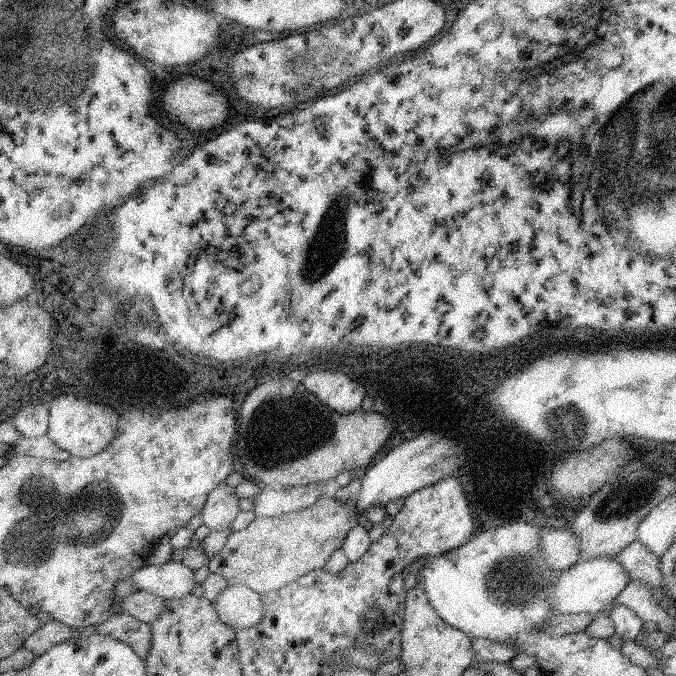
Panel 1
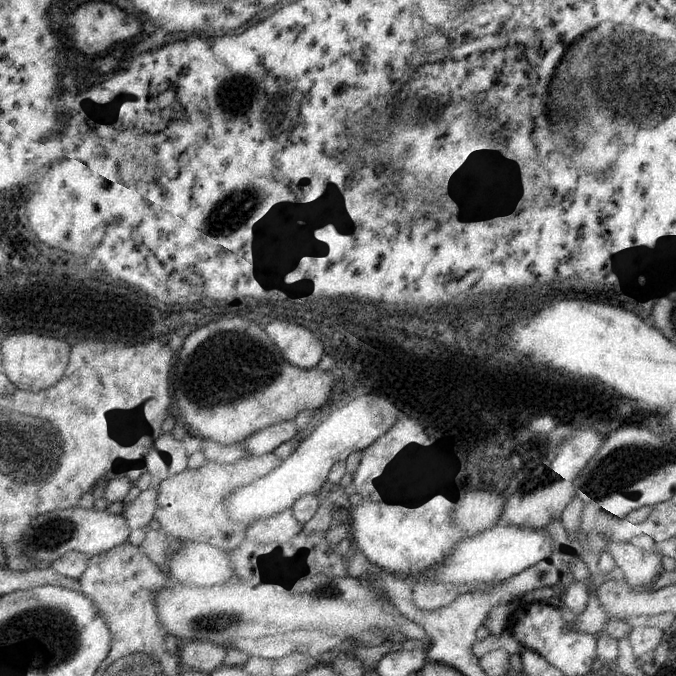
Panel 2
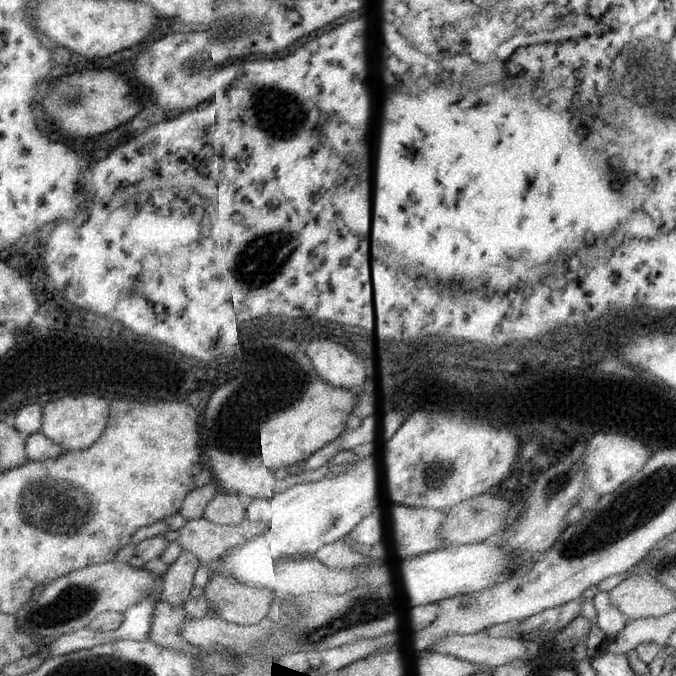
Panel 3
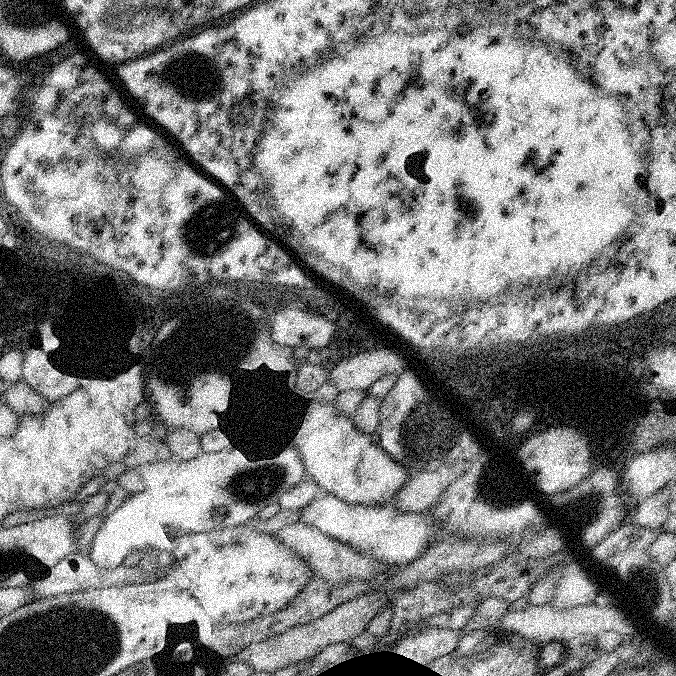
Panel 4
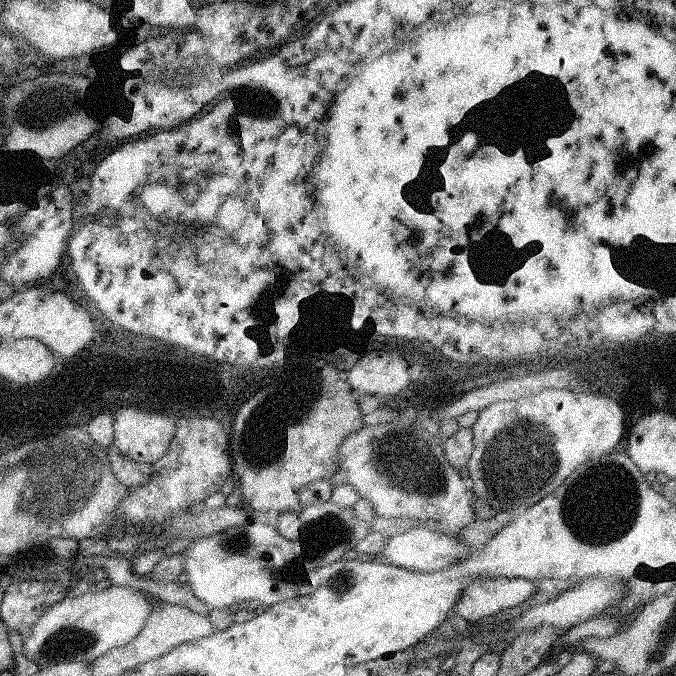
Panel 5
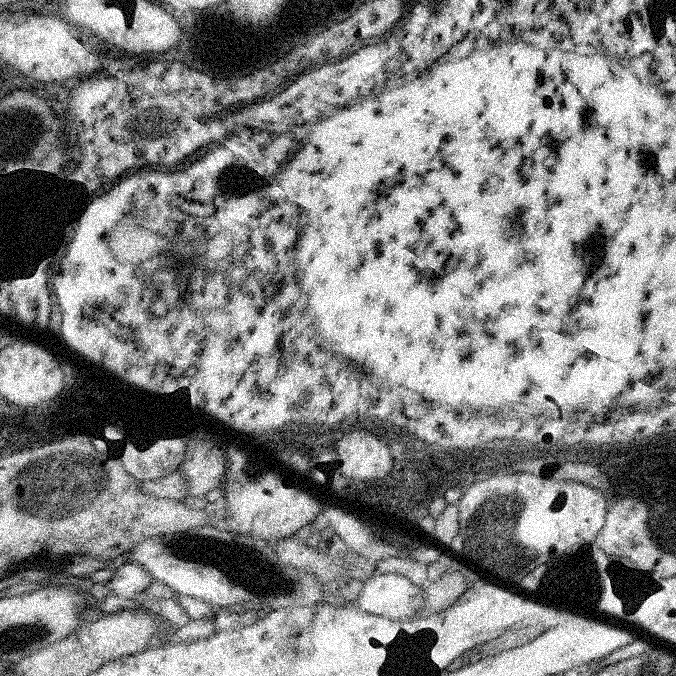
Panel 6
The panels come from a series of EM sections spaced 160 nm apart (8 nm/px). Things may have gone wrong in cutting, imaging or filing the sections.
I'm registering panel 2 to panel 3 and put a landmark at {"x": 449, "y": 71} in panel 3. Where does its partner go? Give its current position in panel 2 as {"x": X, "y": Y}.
{"x": 436, "y": 49}

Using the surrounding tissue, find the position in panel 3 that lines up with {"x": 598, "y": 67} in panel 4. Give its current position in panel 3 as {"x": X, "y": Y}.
{"x": 623, "y": 78}

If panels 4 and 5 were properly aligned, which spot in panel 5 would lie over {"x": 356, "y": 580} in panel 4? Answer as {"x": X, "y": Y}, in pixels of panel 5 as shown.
{"x": 469, "y": 607}

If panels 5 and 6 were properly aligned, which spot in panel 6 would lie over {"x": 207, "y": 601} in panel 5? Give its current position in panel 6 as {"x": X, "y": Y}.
{"x": 196, "y": 602}

